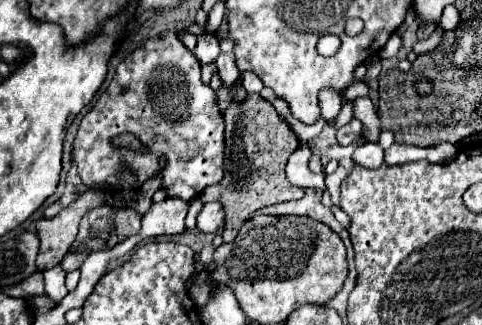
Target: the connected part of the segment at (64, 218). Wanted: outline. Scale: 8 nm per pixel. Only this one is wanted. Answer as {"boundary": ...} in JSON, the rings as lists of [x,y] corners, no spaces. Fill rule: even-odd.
{"boundary":[[[88,188],[78,200],[74,200],[74,204],[66,206],[58,216],[40,218],[36,222],[36,230],[40,236],[40,252],[36,258],[36,266],[40,272],[60,264],[60,260],[68,254],[70,246],[76,240],[82,216],[88,210],[104,204],[106,204],[104,192]]]}

